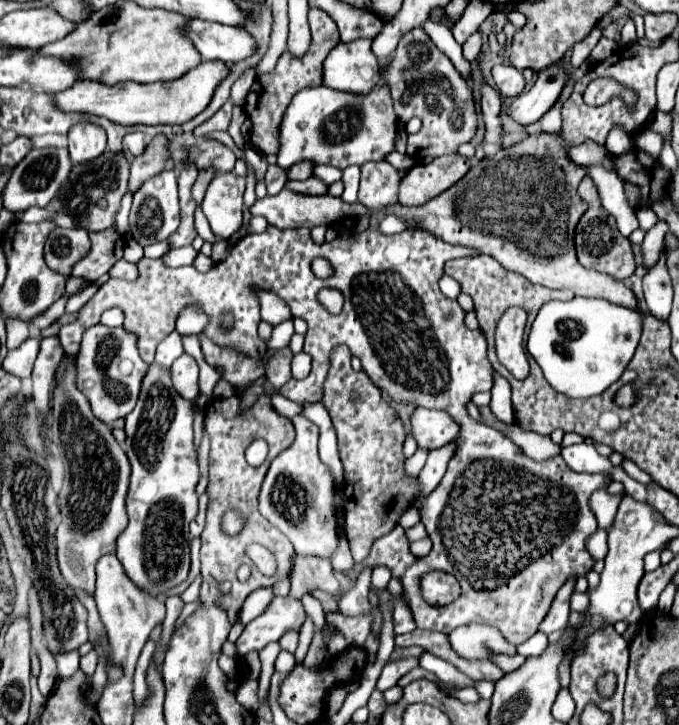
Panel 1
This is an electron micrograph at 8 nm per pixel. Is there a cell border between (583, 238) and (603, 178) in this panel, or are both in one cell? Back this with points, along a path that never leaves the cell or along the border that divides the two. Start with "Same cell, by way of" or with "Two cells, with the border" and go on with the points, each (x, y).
Two cells, with the border (585, 176), (590, 177), (594, 181), (602, 207), (615, 217), (620, 233), (628, 238)

